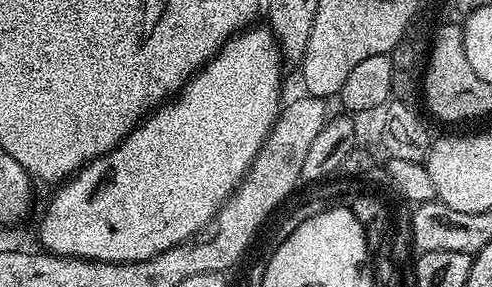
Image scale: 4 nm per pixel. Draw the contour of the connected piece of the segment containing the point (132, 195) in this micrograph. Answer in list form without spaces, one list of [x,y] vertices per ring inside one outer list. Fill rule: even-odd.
[[[246,28],[229,38],[224,45],[218,49],[217,54],[174,95],[173,98],[162,103],[153,112],[146,115],[135,126],[134,131],[129,134],[123,142],[114,150],[109,150],[104,156],[93,158],[88,165],[83,166],[77,174],[61,183],[58,199],[54,202],[54,218],[46,214],[42,218],[42,242],[43,247],[50,248],[54,238],[58,241],[57,253],[72,258],[87,258],[93,262],[139,262],[148,260],[152,256],[160,256],[168,252],[181,242],[191,241],[199,232],[205,231],[213,222],[218,209],[222,207],[230,198],[230,195],[237,190],[242,179],[250,170],[250,165],[254,163],[254,157],[260,152],[260,148],[266,143],[266,137],[273,129],[274,123],[280,117],[280,107],[283,105],[282,98],[282,66],[284,59],[281,50],[278,49],[278,42],[274,39],[274,33],[269,28],[254,30]]]

